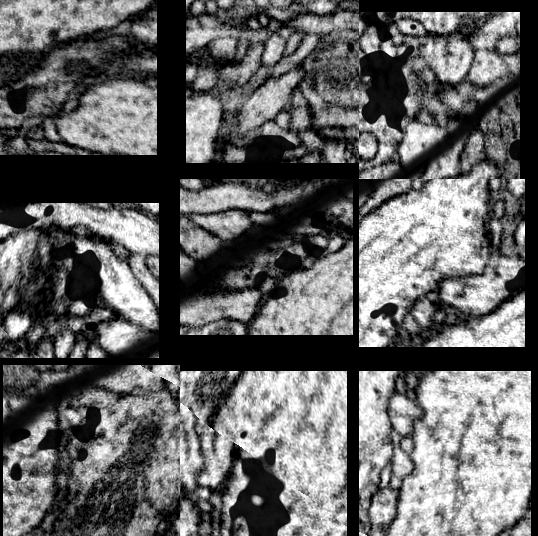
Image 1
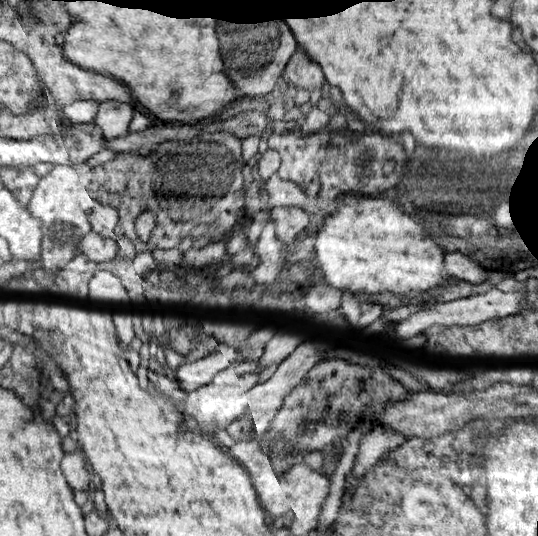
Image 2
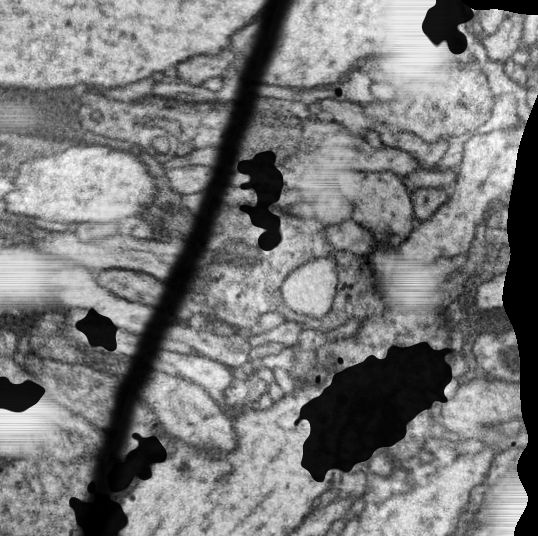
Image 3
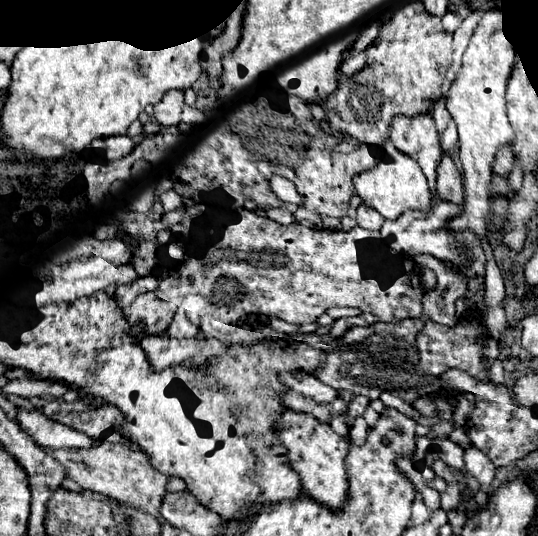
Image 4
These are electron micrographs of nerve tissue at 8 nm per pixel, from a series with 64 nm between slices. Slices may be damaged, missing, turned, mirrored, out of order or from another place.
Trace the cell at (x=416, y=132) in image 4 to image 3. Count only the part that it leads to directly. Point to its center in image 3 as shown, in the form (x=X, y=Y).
(x=428, y=155)

